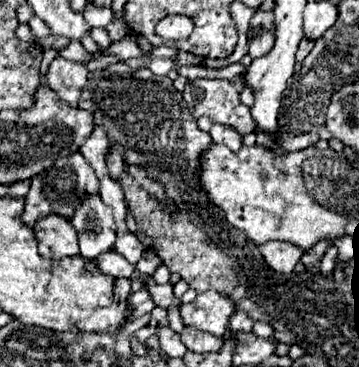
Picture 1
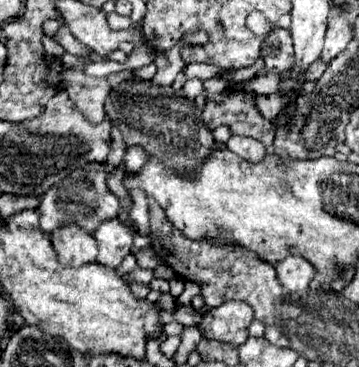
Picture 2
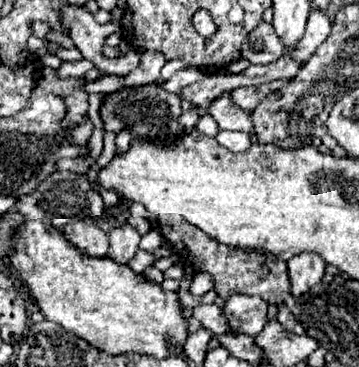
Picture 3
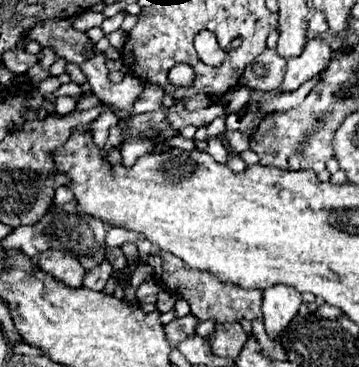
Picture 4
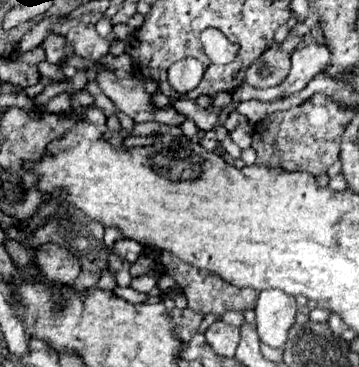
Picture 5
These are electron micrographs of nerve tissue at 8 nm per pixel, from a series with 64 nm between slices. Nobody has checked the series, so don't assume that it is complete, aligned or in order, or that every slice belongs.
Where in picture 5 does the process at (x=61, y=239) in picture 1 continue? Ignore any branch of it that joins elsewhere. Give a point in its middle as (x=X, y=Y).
(x=59, y=265)

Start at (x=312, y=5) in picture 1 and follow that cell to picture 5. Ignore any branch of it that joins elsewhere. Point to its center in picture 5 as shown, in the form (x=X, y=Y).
(x=308, y=62)

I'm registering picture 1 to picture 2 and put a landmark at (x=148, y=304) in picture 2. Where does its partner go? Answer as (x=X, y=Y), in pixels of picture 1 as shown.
(x=134, y=293)

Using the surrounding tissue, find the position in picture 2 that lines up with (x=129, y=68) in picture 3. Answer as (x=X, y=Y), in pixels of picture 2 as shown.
(x=146, y=72)

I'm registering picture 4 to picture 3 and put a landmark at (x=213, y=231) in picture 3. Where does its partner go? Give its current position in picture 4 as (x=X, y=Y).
(x=189, y=259)

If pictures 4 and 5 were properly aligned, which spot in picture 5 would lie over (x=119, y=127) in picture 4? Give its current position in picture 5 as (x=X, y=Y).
(x=120, y=123)

